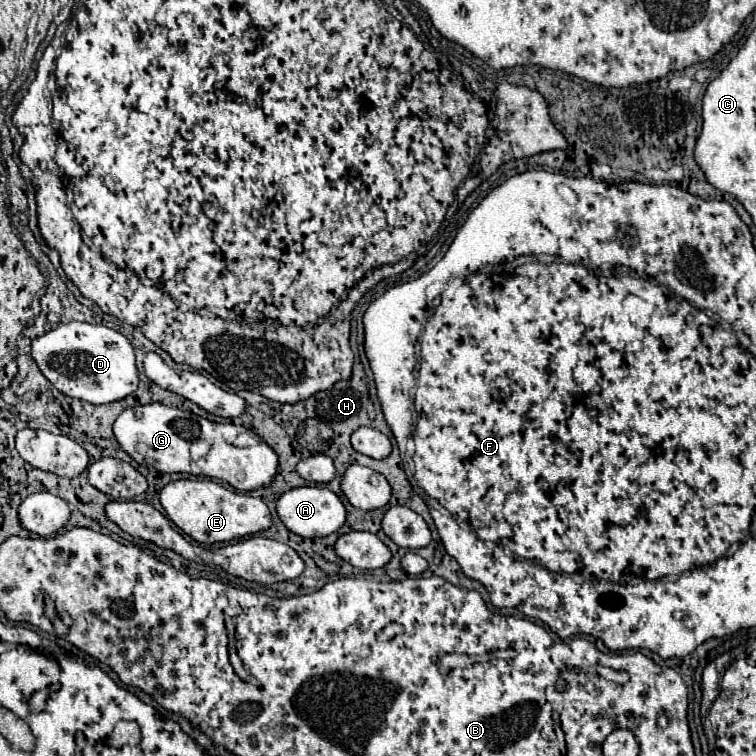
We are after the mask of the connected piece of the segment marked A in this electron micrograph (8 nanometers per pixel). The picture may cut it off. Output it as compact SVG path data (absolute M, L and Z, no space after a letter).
M297 487L283 493L277 501L277 513L285 527L301 537L325 537L335 533L347 519L343 501L327 487Z

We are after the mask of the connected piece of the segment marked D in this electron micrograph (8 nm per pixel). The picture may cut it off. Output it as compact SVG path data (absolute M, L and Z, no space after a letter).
M67 323L37 337L31 347L41 373L65 395L93 405L113 403L138 389L139 374L134 348L119 331L105 325Z

